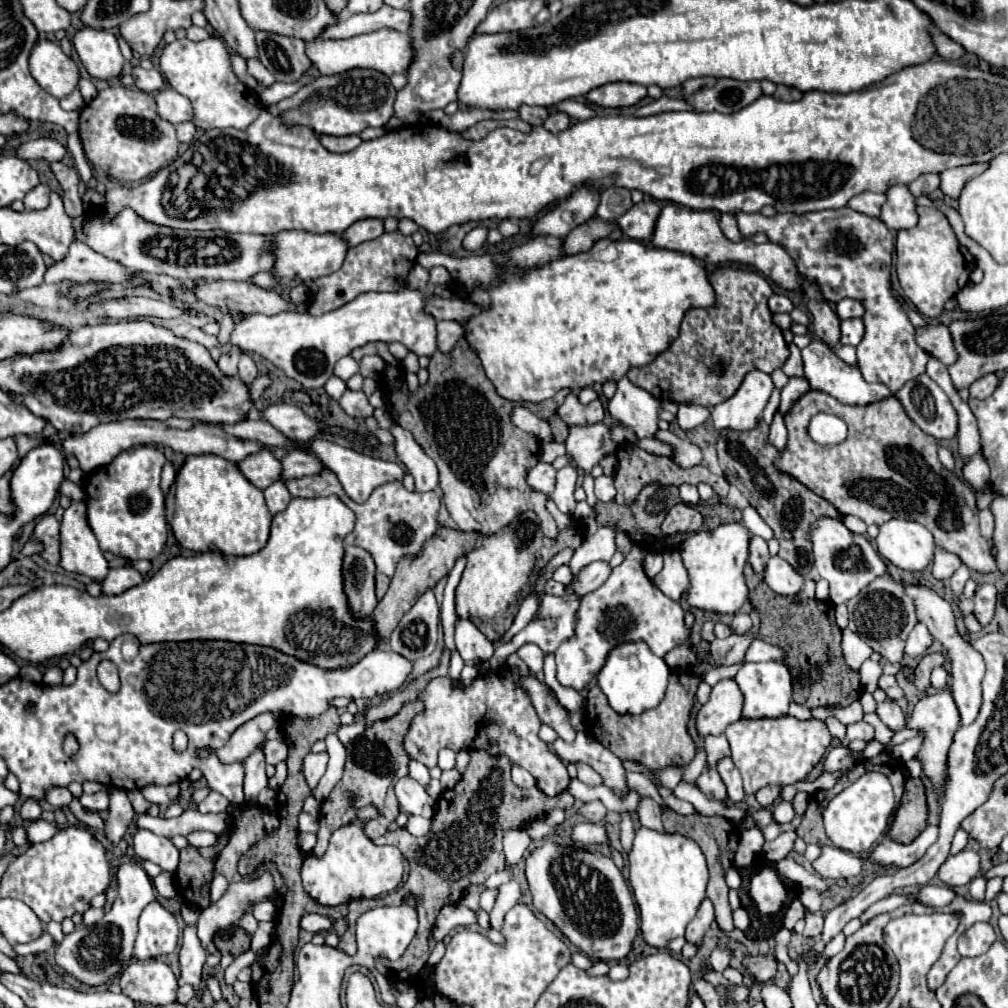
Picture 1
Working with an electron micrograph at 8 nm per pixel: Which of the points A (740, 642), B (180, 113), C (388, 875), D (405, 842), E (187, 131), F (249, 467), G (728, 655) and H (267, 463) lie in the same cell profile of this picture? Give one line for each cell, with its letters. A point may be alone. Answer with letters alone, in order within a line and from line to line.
A G
B
C
D
E
F H

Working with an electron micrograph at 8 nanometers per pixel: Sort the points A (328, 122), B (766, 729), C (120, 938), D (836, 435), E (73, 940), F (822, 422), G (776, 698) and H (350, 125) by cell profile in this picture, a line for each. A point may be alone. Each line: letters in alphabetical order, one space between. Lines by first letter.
A H
B
C E
D F
G

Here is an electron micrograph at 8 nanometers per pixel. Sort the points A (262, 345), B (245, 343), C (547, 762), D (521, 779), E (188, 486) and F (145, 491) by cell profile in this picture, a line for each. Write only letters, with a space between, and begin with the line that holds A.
A B
C
D
E
F

